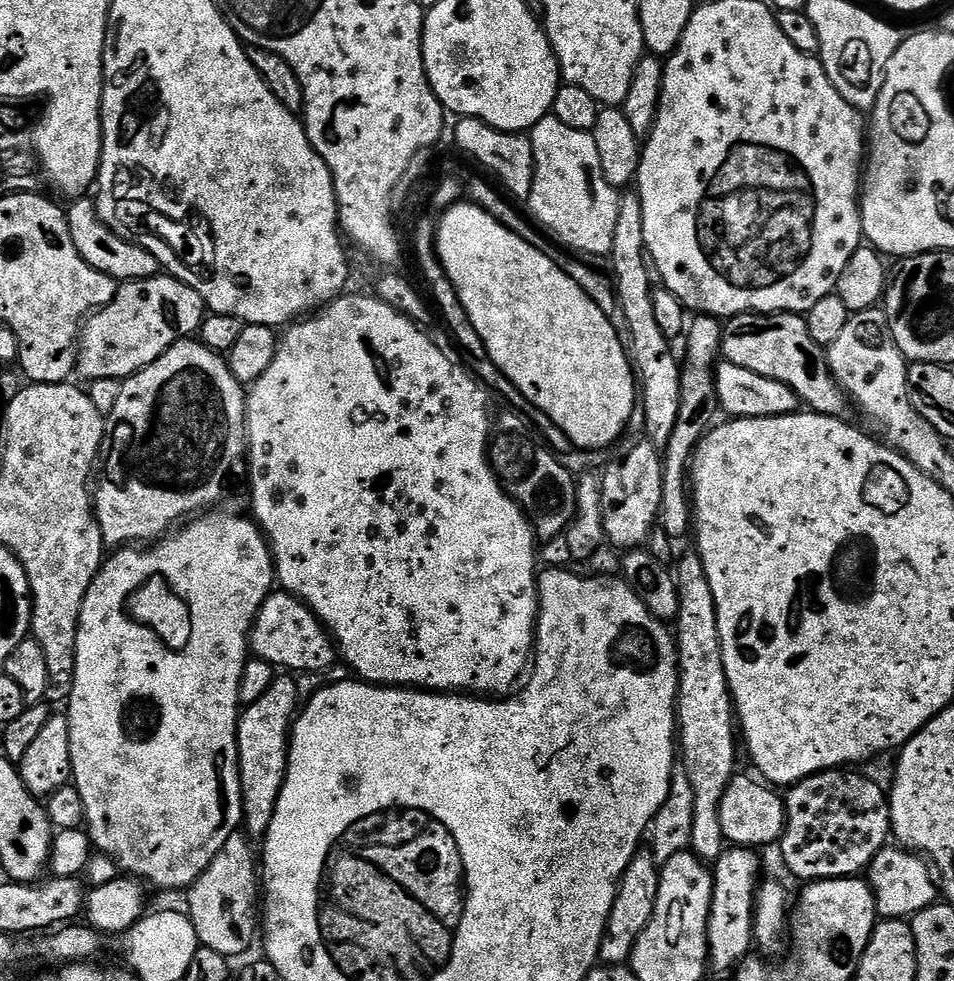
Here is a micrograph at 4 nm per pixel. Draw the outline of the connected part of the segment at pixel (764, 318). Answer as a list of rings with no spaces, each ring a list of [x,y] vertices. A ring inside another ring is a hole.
[[[742,312],[723,325],[723,355],[727,363],[738,364],[743,368],[754,370],[763,376],[780,380],[795,389],[801,401],[808,400],[817,413],[825,416],[843,417],[845,393],[842,391],[837,379],[828,367],[825,349],[818,342],[814,342],[812,329],[803,315],[795,312]]]

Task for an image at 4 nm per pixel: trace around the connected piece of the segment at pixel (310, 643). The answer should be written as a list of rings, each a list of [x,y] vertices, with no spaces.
[[[276,590],[266,598],[266,602],[260,608],[260,613],[256,615],[250,633],[250,648],[257,657],[270,661],[274,666],[301,664],[304,668],[312,668],[315,664],[328,664],[332,660],[331,654],[324,649],[324,636],[326,637],[326,632],[319,619],[299,596],[287,590]]]

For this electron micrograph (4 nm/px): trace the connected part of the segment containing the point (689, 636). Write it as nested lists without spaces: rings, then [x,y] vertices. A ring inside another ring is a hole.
[[[688,554],[679,561],[678,568],[678,744],[682,749],[683,771],[694,790],[694,830],[691,847],[702,860],[715,862],[726,848],[722,823],[719,821],[720,803],[732,777],[738,772],[738,713],[724,665],[716,599],[710,590],[704,563],[700,561],[699,555]]]

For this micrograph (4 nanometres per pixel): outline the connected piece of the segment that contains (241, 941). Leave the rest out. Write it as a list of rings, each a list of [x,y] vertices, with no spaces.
[[[243,835],[231,836],[226,846],[222,846],[222,850],[214,858],[214,862],[210,862],[208,869],[192,883],[192,887],[186,892],[188,896],[186,911],[198,930],[201,945],[218,950],[229,958],[242,955],[251,946],[252,939],[256,936],[256,928],[258,932],[258,909],[262,904],[262,884],[258,879],[258,856],[257,853],[256,856],[252,853],[251,842],[253,841],[247,835],[244,835],[245,837]]]

